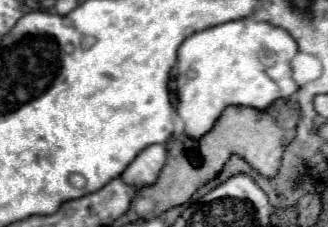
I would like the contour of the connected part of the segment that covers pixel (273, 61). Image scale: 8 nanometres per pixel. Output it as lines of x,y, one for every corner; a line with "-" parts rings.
240,18
224,24
210,26
206,30
194,32
190,38
186,38
178,50
178,116
186,122
184,132
190,138
200,138
200,134
206,134
216,118
222,114
222,110
230,104
236,106
252,106
252,108
268,108
278,98
290,98
298,84
292,76
292,58
298,54
296,40
278,26
272,26
270,22
258,22
252,18

